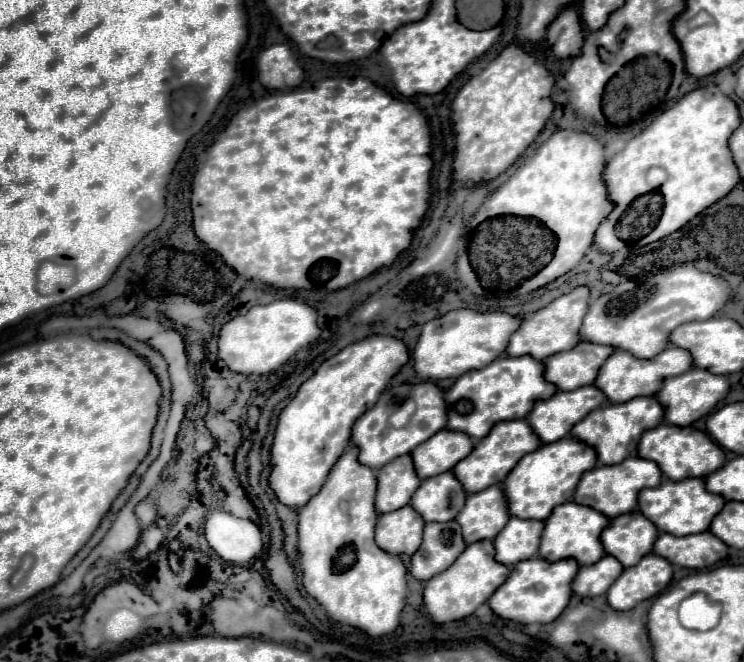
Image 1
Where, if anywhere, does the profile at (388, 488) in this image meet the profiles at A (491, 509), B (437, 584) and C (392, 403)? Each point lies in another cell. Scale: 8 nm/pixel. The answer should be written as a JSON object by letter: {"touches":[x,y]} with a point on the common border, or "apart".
{"A":"apart","B":"apart","C":{"touches":[392,459]}}

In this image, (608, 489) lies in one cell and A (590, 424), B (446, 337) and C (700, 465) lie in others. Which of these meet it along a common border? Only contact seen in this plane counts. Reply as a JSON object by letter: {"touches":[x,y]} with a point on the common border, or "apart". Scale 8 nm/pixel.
{"A":{"touches":[617,462]},"B":"apart","C":{"touches":[654,462]}}

